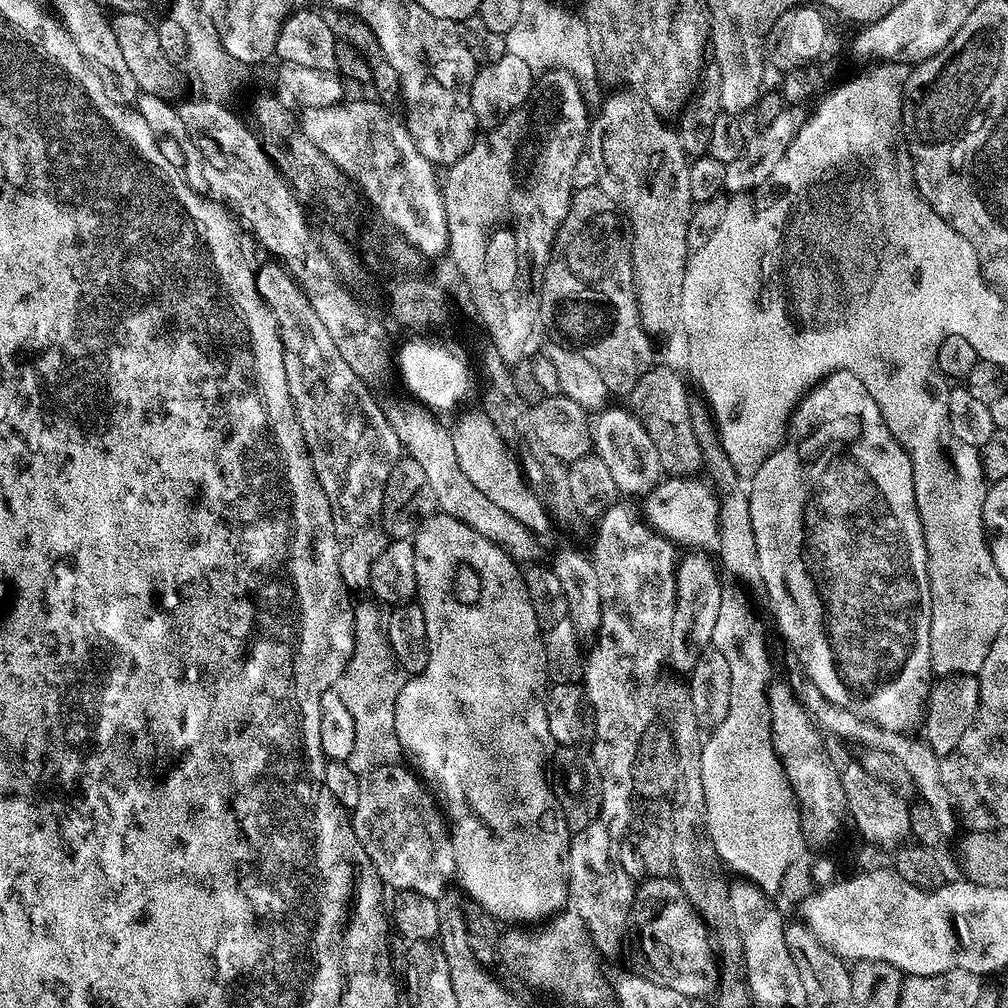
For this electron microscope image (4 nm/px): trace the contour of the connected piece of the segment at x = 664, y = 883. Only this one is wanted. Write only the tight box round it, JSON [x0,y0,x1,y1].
[638,876,722,998]

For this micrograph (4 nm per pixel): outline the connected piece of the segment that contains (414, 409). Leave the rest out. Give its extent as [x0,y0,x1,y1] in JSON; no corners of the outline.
[378,392,544,565]

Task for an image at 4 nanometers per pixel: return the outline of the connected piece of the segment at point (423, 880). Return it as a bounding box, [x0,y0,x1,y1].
[350,765,455,900]

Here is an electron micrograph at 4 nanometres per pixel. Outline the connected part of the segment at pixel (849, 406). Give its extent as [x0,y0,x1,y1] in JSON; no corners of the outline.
[748,372,934,734]

